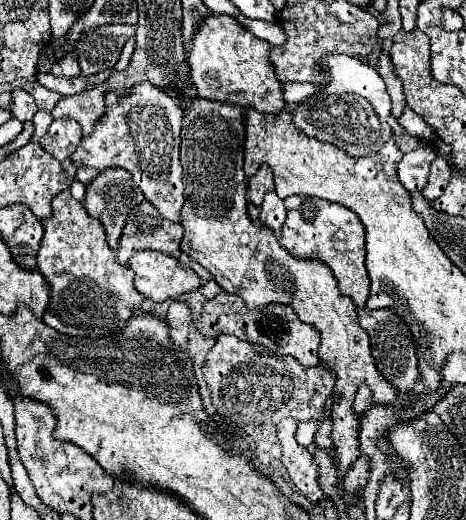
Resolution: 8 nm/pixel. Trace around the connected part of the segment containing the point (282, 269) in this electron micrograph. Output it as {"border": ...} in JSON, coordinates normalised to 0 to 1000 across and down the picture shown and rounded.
{"border":[[[425,190],[425,202],[408,210],[408,217],[395,217],[391,233],[391,279],[386,279],[386,306],[399,333],[395,356],[399,356],[399,379],[403,387],[391,398],[391,421],[395,433],[395,460],[391,460],[391,483],[425,502],[433,513],[442,513],[459,540],[498,567],[511,567],[532,594],[567,590],[579,583],[605,583],[622,587],[631,602],[661,625],[670,625],[687,648],[691,648],[691,698],[704,713],[717,717],[721,737],[712,760],[704,760],[695,787],[708,790],[712,802],[712,883],[725,902],[725,921],[734,921],[747,902],[760,894],[760,887],[777,875],[773,871],[773,806],[777,798],[760,787],[760,760],[773,744],[773,737],[785,737],[798,752],[798,779],[845,779],[845,748],[803,706],[803,690],[794,683],[794,656],[785,648],[785,637],[768,625],[764,590],[751,579],[751,571],[738,571],[725,560],[721,533],[712,517],[691,502],[652,502],[627,494],[614,479],[601,475],[592,452],[584,440],[571,440],[567,433],[545,433],[532,417],[528,402],[528,337],[524,337],[524,206],[502,206],[468,194],[442,194]]]}

